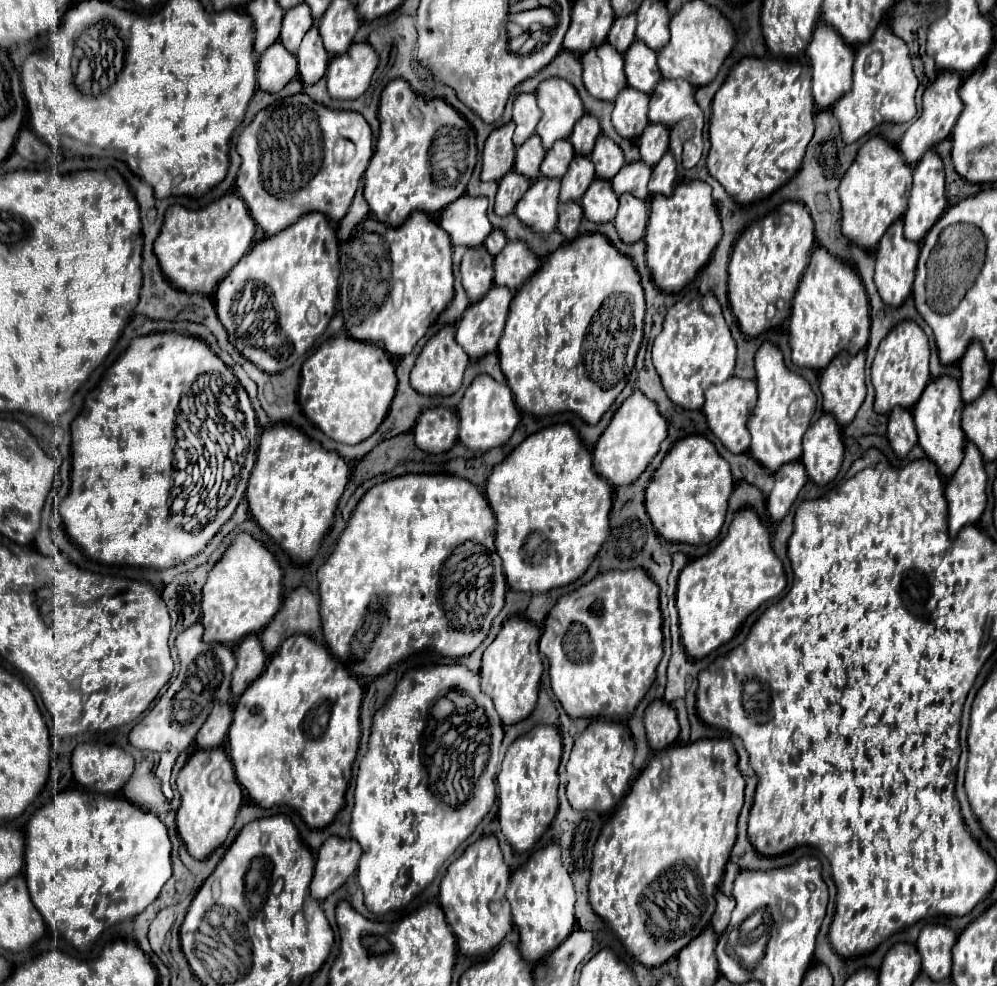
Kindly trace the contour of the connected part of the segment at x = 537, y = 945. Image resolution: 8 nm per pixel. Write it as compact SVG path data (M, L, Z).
M555 843L539 849L521 869L511 875L507 889L507 901L511 903L513 923L519 931L519 951L529 963L535 963L557 949L575 927L575 889L571 877L563 869L559 847Z

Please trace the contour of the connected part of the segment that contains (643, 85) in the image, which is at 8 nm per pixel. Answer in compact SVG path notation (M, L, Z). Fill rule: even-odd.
M635 41L625 53L625 75L629 87L643 93L651 93L661 81L657 53L643 45L643 41Z

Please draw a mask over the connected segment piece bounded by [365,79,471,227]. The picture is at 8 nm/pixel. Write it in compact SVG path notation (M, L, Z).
M393 79L381 95L379 123L377 147L365 171L365 199L379 221L399 227L411 213L437 213L465 193L467 185L435 185L431 177L431 145L435 145L437 131L449 125L459 131L467 129L465 135L471 137L469 123L453 107L443 99L419 99L405 79Z

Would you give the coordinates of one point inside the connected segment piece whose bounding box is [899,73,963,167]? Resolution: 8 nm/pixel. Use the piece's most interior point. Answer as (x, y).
(941, 105)

